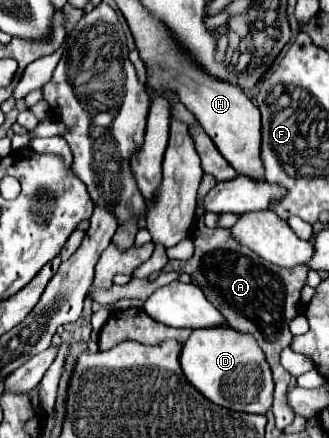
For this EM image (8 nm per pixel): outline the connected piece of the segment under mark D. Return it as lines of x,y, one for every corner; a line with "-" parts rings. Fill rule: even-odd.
229,326
193,330
183,344
181,368
187,380
211,402
237,410
265,414
273,404
271,368
257,340
251,334
241,334

